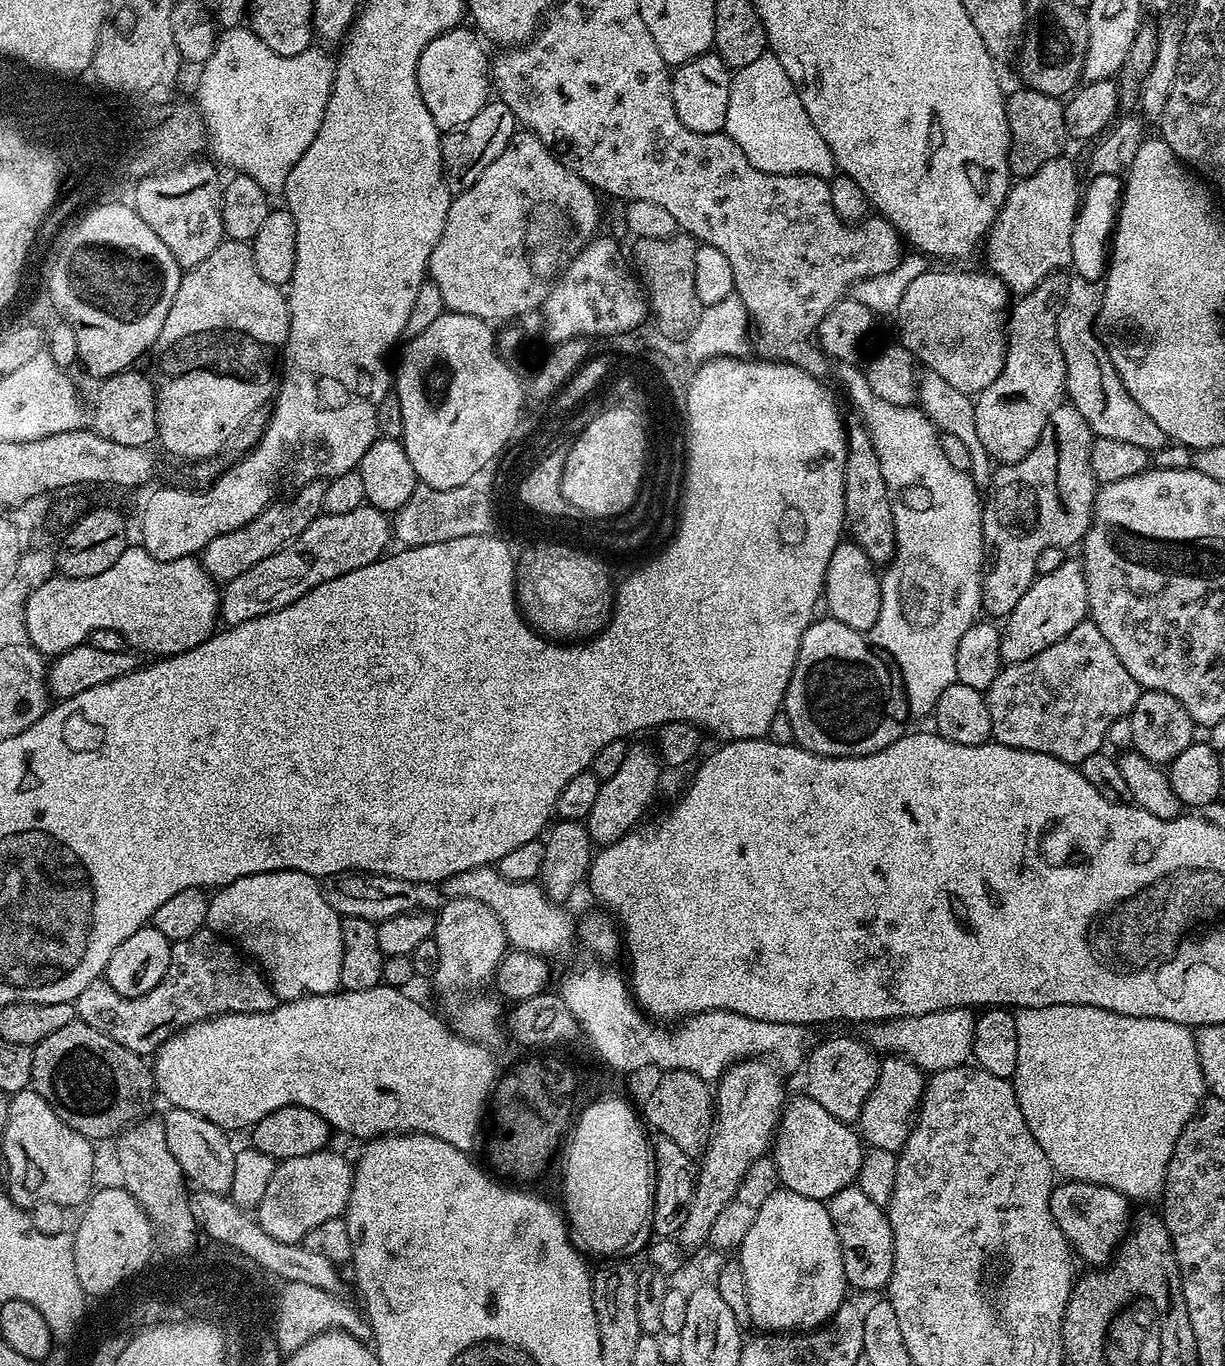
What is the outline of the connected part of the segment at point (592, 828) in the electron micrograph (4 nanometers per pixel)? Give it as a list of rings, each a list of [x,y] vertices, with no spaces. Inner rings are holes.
[[[629,747],[622,767],[614,773],[614,778],[601,783],[598,798],[586,818],[589,838],[593,845],[603,846],[618,842],[645,819],[644,811],[651,806],[652,799],[656,796],[656,787],[660,784],[660,768],[662,769],[661,761],[653,749],[651,752],[648,748]]]

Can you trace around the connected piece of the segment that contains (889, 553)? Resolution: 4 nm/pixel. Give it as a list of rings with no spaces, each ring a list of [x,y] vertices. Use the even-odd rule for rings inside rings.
[[[849,427],[848,457],[844,471],[844,518],[851,539],[864,551],[873,564],[884,566],[896,554],[896,531],[892,503],[886,490],[886,478],[882,478],[882,466],[874,450],[867,427]]]

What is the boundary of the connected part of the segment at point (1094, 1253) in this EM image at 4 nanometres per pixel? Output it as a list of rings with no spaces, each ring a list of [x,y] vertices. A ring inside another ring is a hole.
[[[1077,1180],[1057,1183],[1050,1194],[1050,1210],[1054,1214],[1054,1222],[1058,1222],[1071,1251],[1079,1259],[1081,1256],[1088,1266],[1104,1266],[1111,1261],[1130,1228],[1128,1207],[1128,1197],[1118,1190]]]

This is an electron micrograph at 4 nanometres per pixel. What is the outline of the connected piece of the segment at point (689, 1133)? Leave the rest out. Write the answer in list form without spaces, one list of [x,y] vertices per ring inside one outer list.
[[[668,1070],[664,1076],[652,1088],[652,1093],[644,1100],[642,1116],[649,1129],[657,1128],[655,1131],[661,1136],[670,1138],[674,1146],[682,1149],[682,1154],[693,1158],[703,1157],[708,1148],[708,1143],[712,1140],[712,1126],[714,1123],[714,1092],[710,1087],[709,1081],[698,1078],[692,1072],[677,1072]]]

